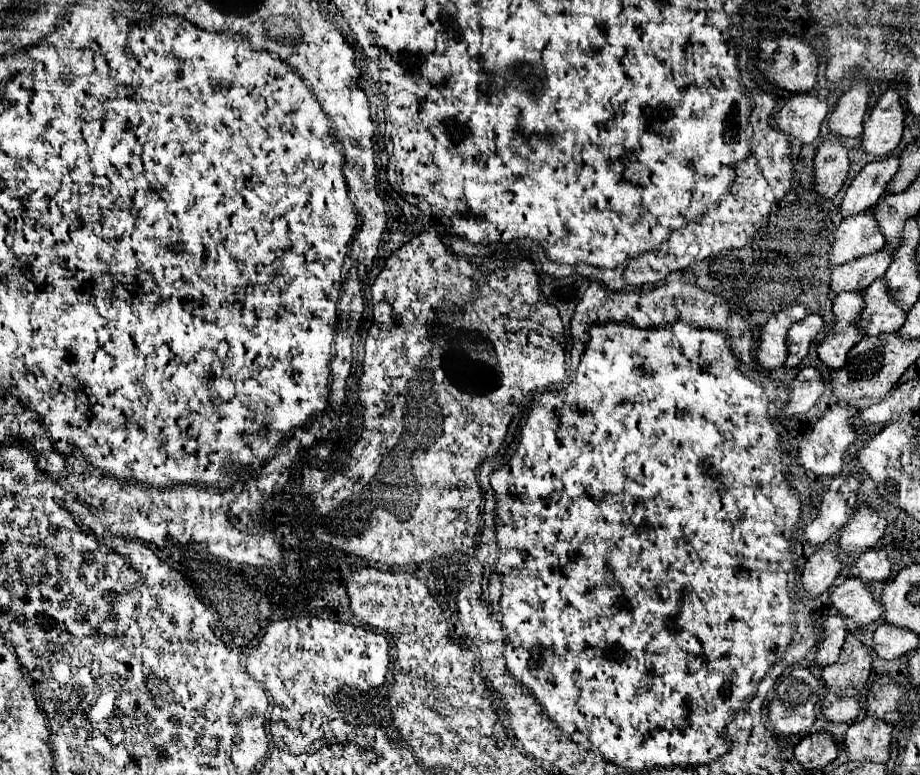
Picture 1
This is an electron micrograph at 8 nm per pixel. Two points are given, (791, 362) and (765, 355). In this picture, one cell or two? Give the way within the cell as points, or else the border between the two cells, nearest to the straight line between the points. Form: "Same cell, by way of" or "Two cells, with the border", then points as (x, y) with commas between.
Two cells, with the border (783, 366), (787, 357), (786, 339), (789, 328), (795, 322), (802, 320), (805, 316), (807, 316), (807, 314), (812, 313)

